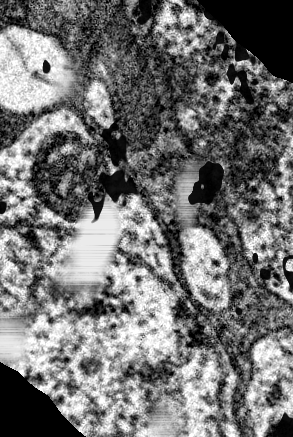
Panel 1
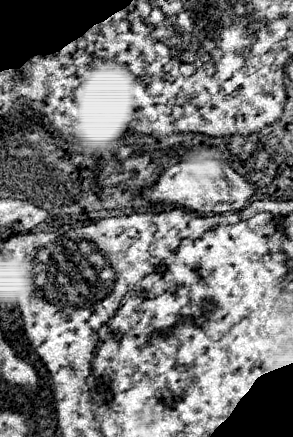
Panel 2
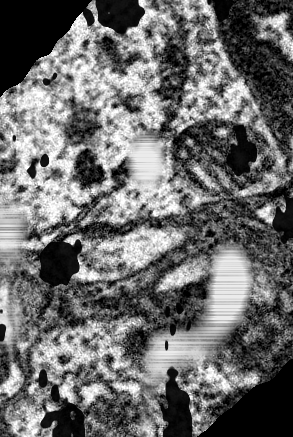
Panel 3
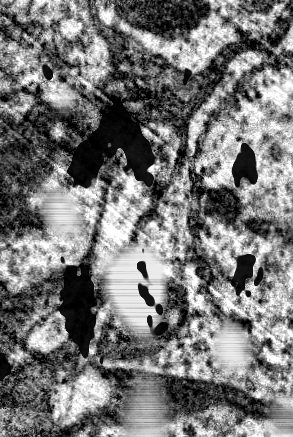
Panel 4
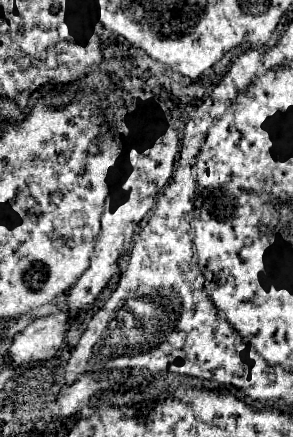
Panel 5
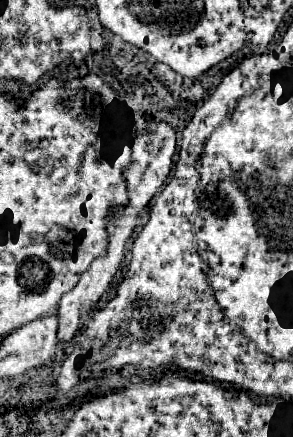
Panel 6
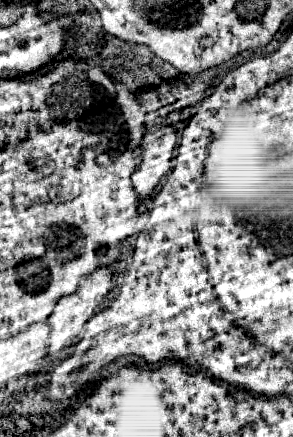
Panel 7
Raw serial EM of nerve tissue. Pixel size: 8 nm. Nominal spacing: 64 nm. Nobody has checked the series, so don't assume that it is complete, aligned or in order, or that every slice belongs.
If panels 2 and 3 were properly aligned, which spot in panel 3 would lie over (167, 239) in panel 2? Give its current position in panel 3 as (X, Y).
(124, 200)

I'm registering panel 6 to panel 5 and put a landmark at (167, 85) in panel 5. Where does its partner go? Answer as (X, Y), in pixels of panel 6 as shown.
(167, 85)

